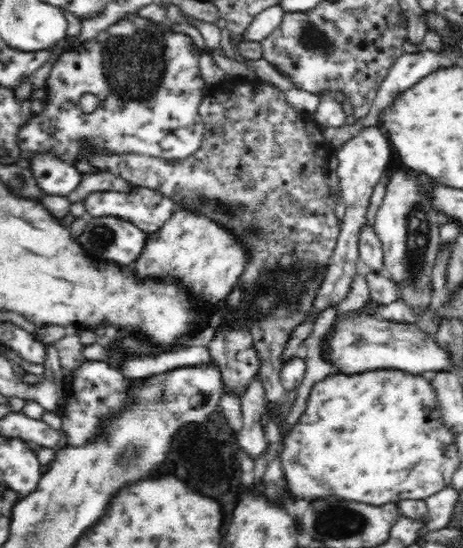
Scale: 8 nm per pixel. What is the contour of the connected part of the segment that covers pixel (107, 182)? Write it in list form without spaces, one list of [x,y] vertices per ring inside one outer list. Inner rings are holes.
[[[108,171],[87,172],[79,174],[79,184],[69,192],[72,202],[81,201],[89,194],[99,190],[123,190],[127,188],[127,181],[117,174]]]

